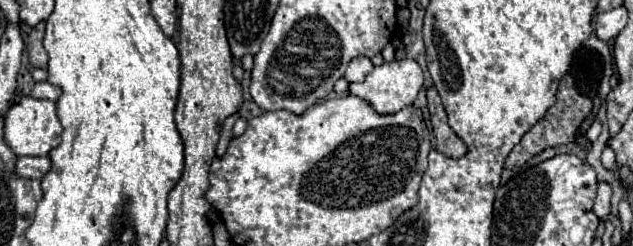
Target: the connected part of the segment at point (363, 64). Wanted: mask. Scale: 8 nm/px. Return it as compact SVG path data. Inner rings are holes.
M356 57L356 59L350 61L350 65L348 65L344 77L346 77L348 83L362 81L362 79L372 71L372 69L374 69L374 65L372 65L372 61L370 61L368 57Z

